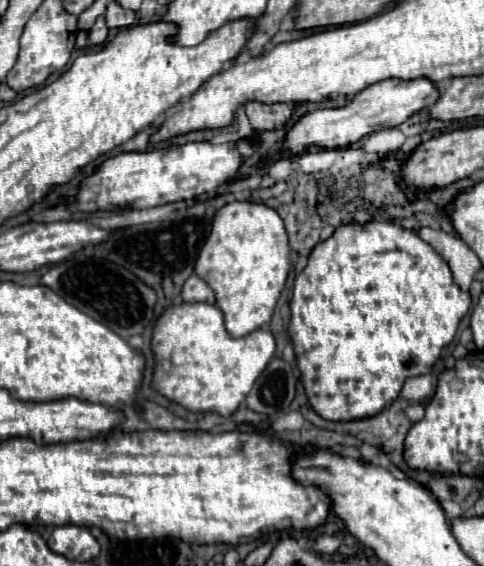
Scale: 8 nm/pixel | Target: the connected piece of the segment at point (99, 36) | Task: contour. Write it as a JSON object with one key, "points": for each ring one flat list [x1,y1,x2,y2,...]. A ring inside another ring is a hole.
{"points":[[100,16,100,18,96,20,96,24,88,30,88,40,90,40,92,44,104,44,106,36,108,36,108,26,106,26,104,16]]}

